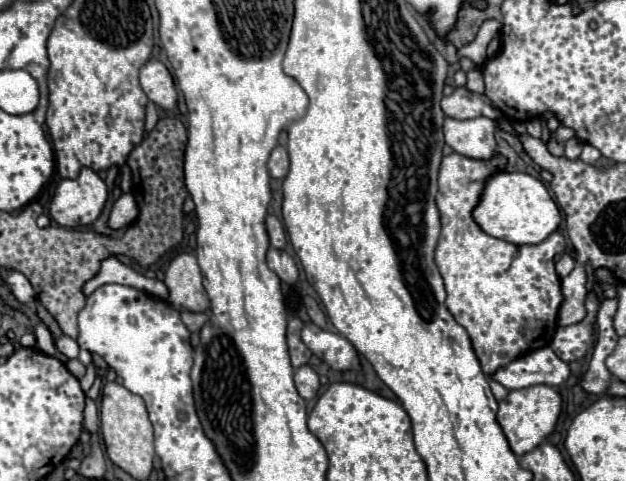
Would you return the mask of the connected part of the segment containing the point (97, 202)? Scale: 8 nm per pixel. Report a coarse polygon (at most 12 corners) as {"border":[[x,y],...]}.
{"border":[[90,168],[60,180],[50,216],[64,228],[90,226],[108,198]]}

